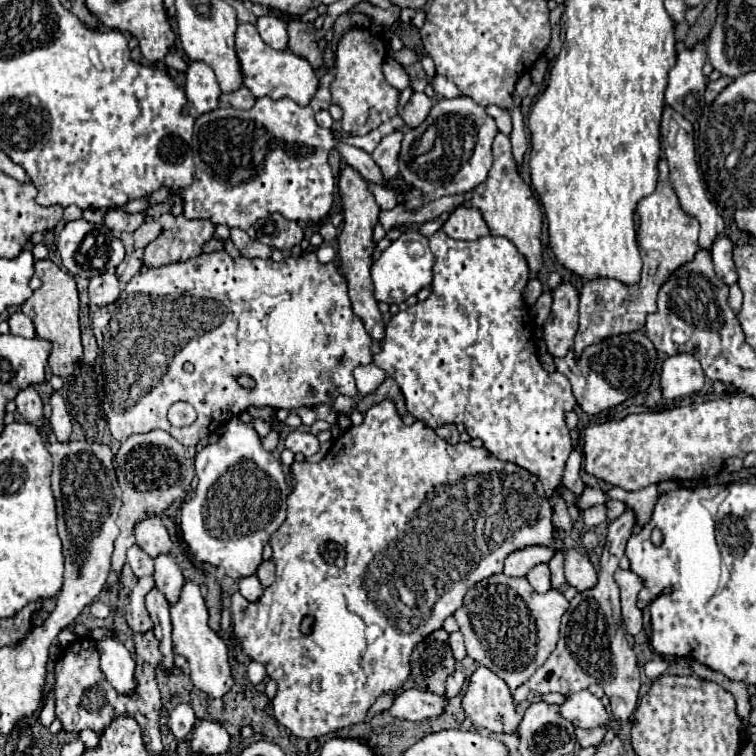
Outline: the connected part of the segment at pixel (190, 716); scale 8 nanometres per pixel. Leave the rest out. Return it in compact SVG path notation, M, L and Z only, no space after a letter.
M181 703L171 711L169 717L169 729L177 739L187 739L187 735L191 733L191 729L195 727L195 713L191 709L189 703Z

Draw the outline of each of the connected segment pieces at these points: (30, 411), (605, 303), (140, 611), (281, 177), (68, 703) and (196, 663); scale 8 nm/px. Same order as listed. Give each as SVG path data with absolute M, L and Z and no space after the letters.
M27 387L19 391L19 395L15 397L15 403L17 403L17 411L21 413L23 421L41 429L45 415L43 415L43 401L39 393L35 391L35 387Z
M663 157L659 159L657 169L659 169L659 177L657 177L655 191L637 203L637 217L639 217L637 241L643 251L641 279L635 285L625 285L609 277L595 277L583 283L581 303L579 303L579 331L575 335L575 345L573 345L577 355L579 351L583 351L583 347L597 343L599 339L639 331L645 325L645 315L657 309L655 301L657 301L659 287L667 281L667 277L677 267L691 261L695 251L699 249L697 245L699 223L681 211L677 195L669 181L667 163Z
M152 576L142 577L138 579L132 590L128 605L125 607L125 619L127 619L127 625L133 629L133 633L145 633L151 629L151 619L145 609L144 599L154 584Z
M257 99L249 111L217 107L195 119L193 161L195 179L179 191L183 215L187 219L209 219L227 227L249 229L257 219L281 213L289 221L321 221L333 205L335 179L327 163L329 153L337 149L347 165L381 187L405 193L411 185L403 177L387 179L371 155L353 145L335 139L331 129L315 123L315 111L297 105L291 99Z
M77 637L63 653L63 657L55 663L55 695L57 695L57 717L63 723L63 731L79 733L83 729L93 729L97 733L111 723L113 717L127 715L135 717L143 729L143 739L149 751L163 753L163 745L159 741L159 711L161 701L145 701L145 695L123 695L111 687L99 669L99 653L95 651L95 643L89 637Z
M193 583L183 585L181 599L175 605L171 605L171 623L174 653L183 655L187 659L189 669L193 673L191 677L193 685L199 691L207 693L209 697L221 699L233 687L235 677L231 673L229 651L227 651L225 641L217 633L213 633L207 625L207 607L205 607L205 599L197 585Z

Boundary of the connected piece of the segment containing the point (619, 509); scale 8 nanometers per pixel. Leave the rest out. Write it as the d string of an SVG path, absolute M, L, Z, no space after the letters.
M607 499L605 501L605 505L607 505L607 519L617 519L627 507L625 507L625 503L621 503L621 501L615 501L615 499Z

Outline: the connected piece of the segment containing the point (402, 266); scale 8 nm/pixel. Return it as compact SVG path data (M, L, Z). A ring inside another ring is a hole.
M417 229L405 231L397 241L393 241L381 253L381 257L371 267L375 299L389 303L389 305L405 303L411 295L417 295L423 287L431 285L431 281L433 281L431 269L433 269L433 255L429 249L429 239L423 233L419 233Z

